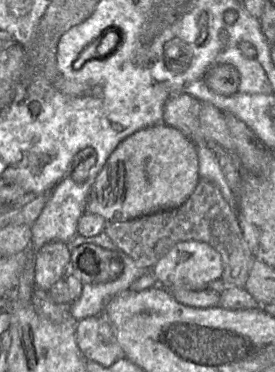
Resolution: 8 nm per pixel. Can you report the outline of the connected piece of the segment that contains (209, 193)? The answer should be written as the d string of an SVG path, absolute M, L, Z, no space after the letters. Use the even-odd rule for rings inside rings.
M199 179L193 193L181 206L127 221L106 221L103 232L120 250L131 257L138 266L145 268L152 268L174 245L179 242L205 242L220 254L223 265L221 279L228 287L245 287L255 259L254 254L250 250L248 243L243 236L237 211L226 202L219 188L205 179Z

